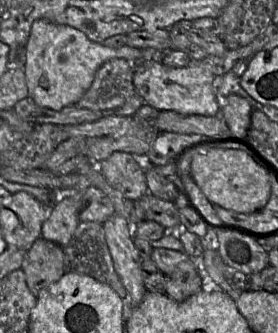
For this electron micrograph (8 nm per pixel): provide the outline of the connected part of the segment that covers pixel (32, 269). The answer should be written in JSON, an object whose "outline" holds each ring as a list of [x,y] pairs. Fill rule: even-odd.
{"outline":[[[39,238],[26,252],[22,268],[28,288],[37,297],[43,288],[57,282],[66,273],[64,248]]]}

